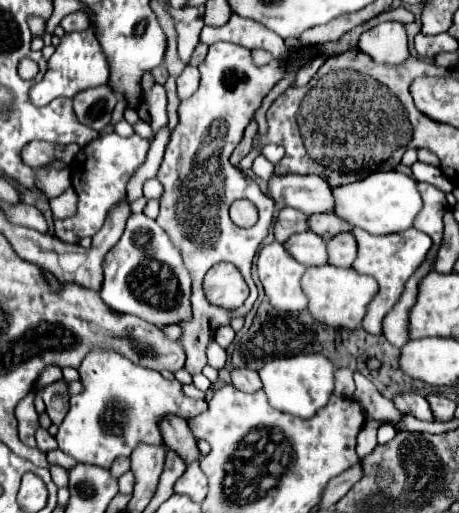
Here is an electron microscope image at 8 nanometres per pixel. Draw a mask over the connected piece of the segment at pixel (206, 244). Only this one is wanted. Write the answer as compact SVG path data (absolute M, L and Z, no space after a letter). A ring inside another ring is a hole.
M216 42L210 46L208 56L198 66L198 70L202 74L200 88L192 98L180 102L180 122L170 136L162 166L156 176L164 186L158 224L180 248L182 258L186 260L186 268L190 268L190 274L194 276L194 292L190 298L194 320L180 324L184 328L184 336L180 338L180 342L186 352L186 368L190 374L198 374L206 366L204 350L216 328L228 324L234 316L246 316L258 298L258 290L250 270L262 240L270 232L276 206L274 200L266 196L252 178L244 176L236 166L232 166L228 158L242 140L244 128L254 118L254 112L260 108L262 98L284 78L284 64L272 60L270 64L258 68L252 64L250 50L230 42ZM238 198L248 198L250 202L254 202L254 206L258 206L260 220L252 228L238 228L228 216L230 204ZM218 262L232 262L250 286L250 296L240 308L226 310L214 306L206 300L202 292L206 272Z

